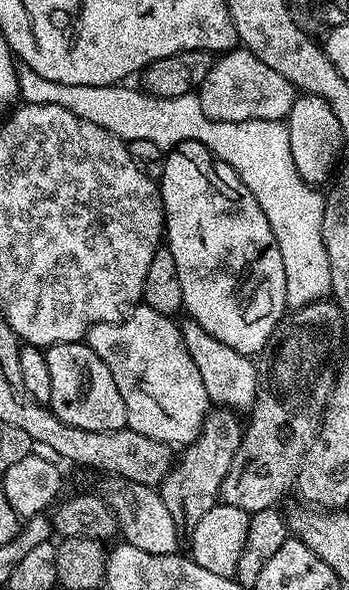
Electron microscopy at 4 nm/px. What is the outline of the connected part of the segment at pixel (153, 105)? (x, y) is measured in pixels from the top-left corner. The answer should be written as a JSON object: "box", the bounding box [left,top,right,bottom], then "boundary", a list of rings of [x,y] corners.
{"box":[16,67,332,309],"boundary":[[[21,67],[16,73],[18,78],[18,86],[20,87],[19,99],[25,104],[37,104],[38,106],[62,106],[62,110],[70,110],[70,114],[78,114],[78,118],[86,118],[86,122],[94,122],[94,126],[102,126],[102,130],[106,130],[110,134],[114,134],[119,140],[129,141],[143,138],[145,142],[154,142],[154,146],[171,150],[178,144],[185,144],[188,141],[201,141],[202,146],[206,146],[211,152],[222,162],[226,162],[226,166],[230,166],[234,170],[234,174],[238,174],[238,178],[242,178],[242,182],[246,186],[246,190],[250,190],[250,194],[254,194],[254,202],[258,202],[258,206],[262,206],[262,210],[266,214],[266,222],[270,222],[270,230],[274,230],[274,238],[278,242],[278,250],[282,250],[282,266],[286,266],[286,302],[289,309],[301,308],[307,304],[313,304],[316,300],[323,300],[332,291],[330,286],[330,258],[326,258],[326,246],[322,242],[322,214],[324,213],[325,193],[317,190],[313,185],[307,184],[302,177],[299,176],[298,170],[295,169],[294,157],[290,152],[290,138],[287,123],[278,120],[247,120],[246,122],[218,122],[217,120],[207,118],[202,110],[199,95],[192,93],[190,95],[179,95],[178,98],[158,98],[150,96],[147,92],[136,88],[124,88],[123,83],[107,84],[106,86],[66,86],[66,82],[50,82],[46,78],[42,78],[42,74],[34,74],[34,70]]]}

